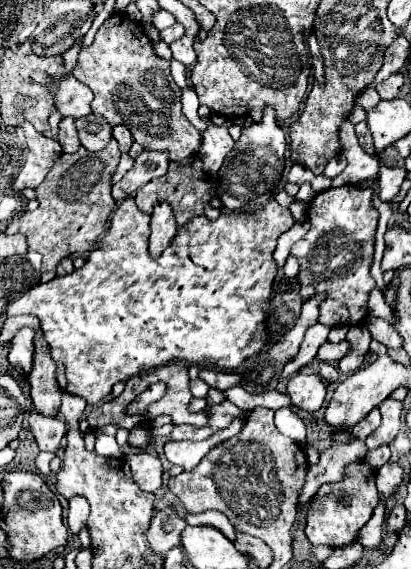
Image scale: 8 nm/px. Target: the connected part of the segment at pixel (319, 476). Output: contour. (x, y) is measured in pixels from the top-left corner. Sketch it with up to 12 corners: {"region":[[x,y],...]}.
{"region":[[362,440],[334,442],[308,468],[300,504],[306,504],[322,484],[344,480],[346,466],[362,462]]}

